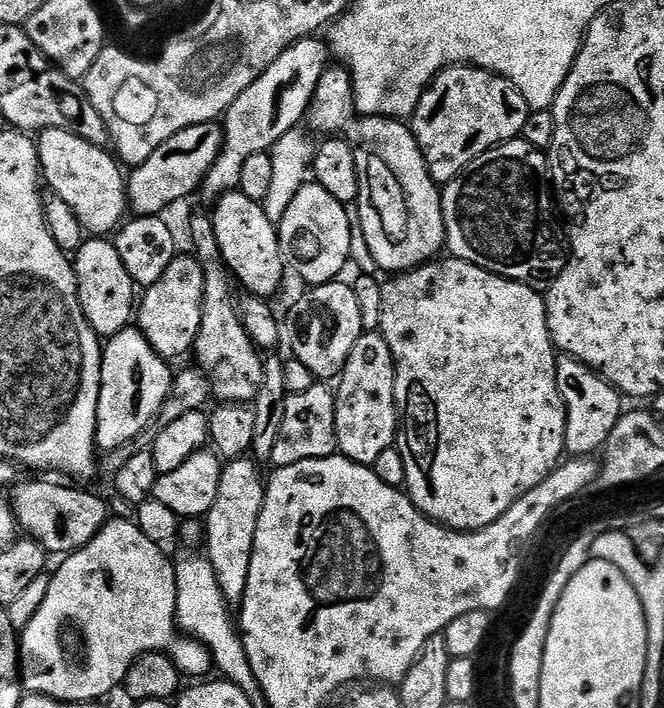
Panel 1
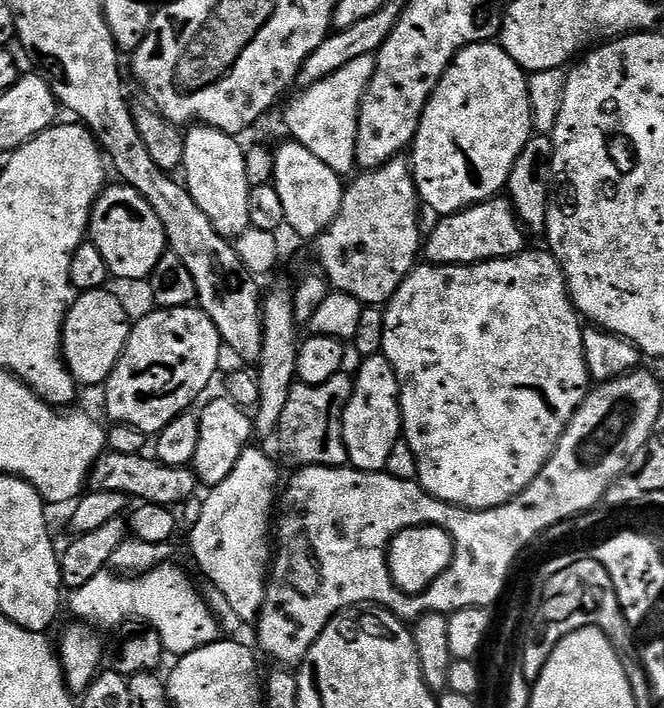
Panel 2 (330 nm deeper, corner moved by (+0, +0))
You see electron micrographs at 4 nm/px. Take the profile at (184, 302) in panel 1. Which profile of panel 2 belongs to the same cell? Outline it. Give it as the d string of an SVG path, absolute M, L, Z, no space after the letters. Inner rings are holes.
M199 306L160 308L155 311L132 324L132 333L128 336L120 361L102 388L104 404L108 407L108 416L112 422L136 428L145 434L162 431L170 426L170 422L174 422L174 418L193 407L192 403L211 386L216 376L216 367L220 364L220 348L222 352L218 330Z

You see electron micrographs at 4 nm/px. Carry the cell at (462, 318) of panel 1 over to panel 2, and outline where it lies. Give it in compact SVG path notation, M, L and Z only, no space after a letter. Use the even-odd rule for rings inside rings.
M525 250L519 256L506 256L503 260L482 260L479 264L430 264L421 263L412 269L398 291L388 301L383 309L384 315L384 344L382 354L394 366L396 377L400 383L400 418L402 421L402 438L410 446L410 450L414 450L414 458L418 462L418 483L420 487L425 488L434 498L438 498L447 504L453 504L456 508L467 508L469 512L485 512L491 508L497 508L503 504L509 504L511 500L524 493L530 486L530 482L534 482L534 478L538 478L538 474L546 466L546 462L554 454L554 450L558 446L558 442L562 438L562 434L566 430L566 426L574 418L574 414L579 410L584 399L588 397L590 391L590 377L588 375L588 366L586 364L586 354L584 353L584 328L582 327L581 317L576 311L576 307L572 305L572 297L568 294L568 283L564 281L564 272L560 269L560 263L556 261L551 251L531 252Z

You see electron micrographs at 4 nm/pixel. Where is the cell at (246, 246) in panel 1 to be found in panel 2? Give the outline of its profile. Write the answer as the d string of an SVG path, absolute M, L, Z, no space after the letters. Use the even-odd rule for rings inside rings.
M192 126L184 132L185 156L182 165L183 183L188 189L190 198L198 202L198 207L202 209L202 214L210 218L210 226L218 230L225 240L235 241L252 228L250 222L250 194L252 188L249 187L246 178L246 148L240 145L241 142L237 137L226 134L217 128L207 126Z

